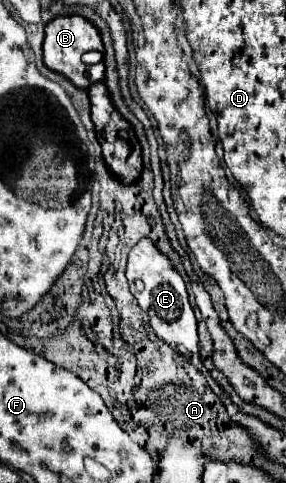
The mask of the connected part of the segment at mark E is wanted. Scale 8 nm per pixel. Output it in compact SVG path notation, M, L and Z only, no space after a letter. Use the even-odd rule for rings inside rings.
M141 239L127 257L127 281L129 281L129 289L133 293L133 297L137 299L139 307L149 315L149 325L155 331L155 335L165 341L171 349L175 349L177 353L185 355L187 359L197 357L197 321L195 321L195 313L189 305L189 297L187 297L187 289L185 283L181 279L181 275L177 271L173 271L169 259L165 255L159 253L159 249L155 247L155 243L151 239ZM135 281L143 281L143 289L137 291Z

